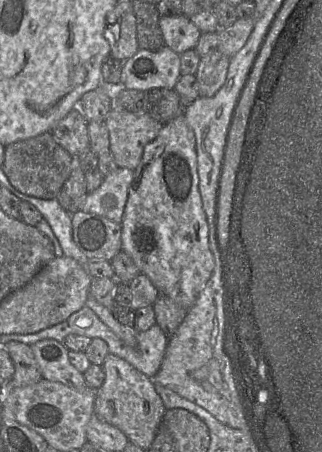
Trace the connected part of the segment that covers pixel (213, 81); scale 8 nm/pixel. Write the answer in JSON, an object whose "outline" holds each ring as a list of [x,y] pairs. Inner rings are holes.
{"outline":[[[219,49],[201,57],[196,72],[200,96],[211,97],[222,87],[228,73],[230,58]]]}

